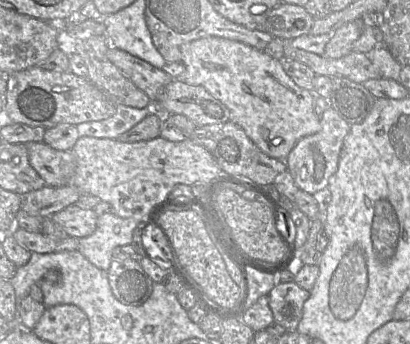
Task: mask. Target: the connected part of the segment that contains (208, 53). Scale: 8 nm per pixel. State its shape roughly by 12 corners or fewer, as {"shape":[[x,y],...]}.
{"shape":[[213,36],[174,80],[204,87],[268,156],[320,131],[282,61]]}

